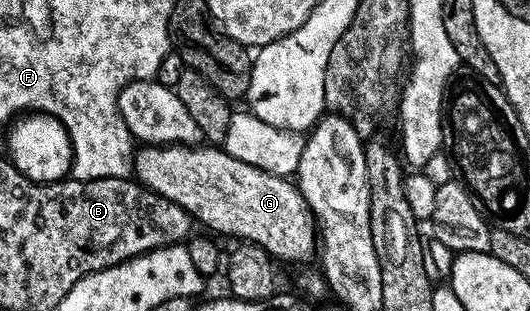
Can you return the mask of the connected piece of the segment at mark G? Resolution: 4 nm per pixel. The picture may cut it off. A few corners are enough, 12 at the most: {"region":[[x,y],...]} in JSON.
{"region":[[143,147],[135,177],[278,262],[318,252],[296,184],[224,148]]}

